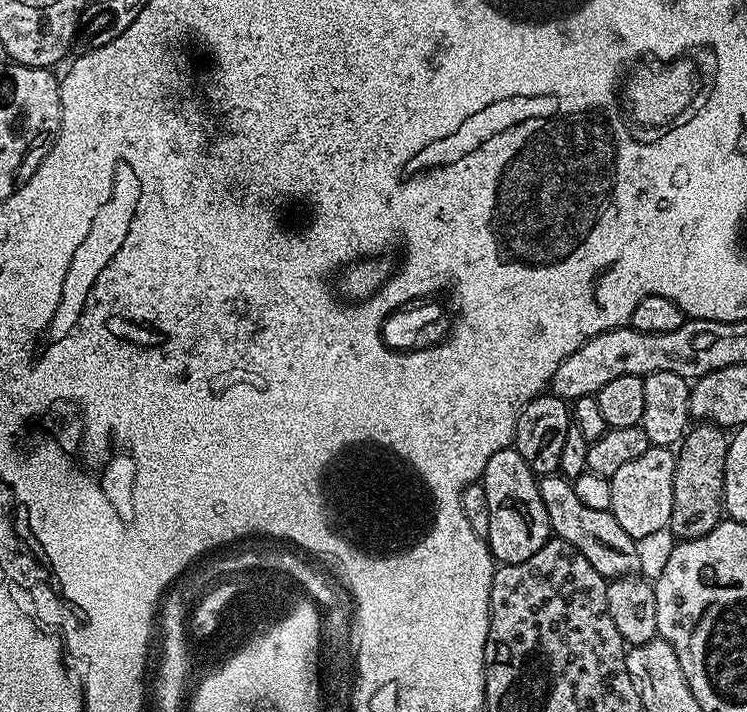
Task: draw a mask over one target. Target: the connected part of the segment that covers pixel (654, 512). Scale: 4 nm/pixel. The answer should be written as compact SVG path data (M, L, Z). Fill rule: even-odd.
M649 446L646 454L626 462L610 477L610 511L614 518L618 518L618 526L630 534L636 541L645 538L646 534L653 534L668 528L670 510L674 510L674 470L676 469L676 452L672 448L658 448Z

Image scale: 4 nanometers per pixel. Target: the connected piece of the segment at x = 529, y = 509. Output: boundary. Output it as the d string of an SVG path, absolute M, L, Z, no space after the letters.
M515 446L498 450L482 477L486 498L490 505L490 530L486 537L488 551L500 564L526 562L530 554L538 554L550 538L546 506L542 506L542 494L537 473L526 466L526 458L518 454Z

